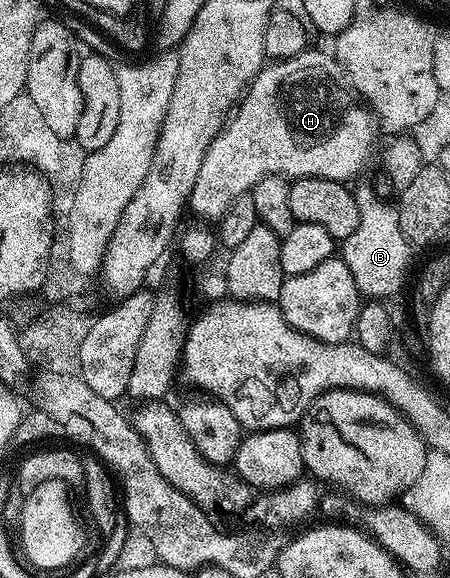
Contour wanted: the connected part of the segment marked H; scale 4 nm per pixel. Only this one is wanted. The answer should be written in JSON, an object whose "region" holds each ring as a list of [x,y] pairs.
{"region":[[[308,47],[292,59],[267,64],[250,82],[222,129],[212,139],[204,163],[200,163],[200,175],[196,175],[196,183],[188,198],[189,208],[194,208],[202,217],[220,219],[232,199],[249,193],[265,177],[319,177],[349,182],[349,177],[356,176],[365,167],[377,133],[380,129],[373,112],[348,84],[337,56],[330,54],[329,57]]]}

